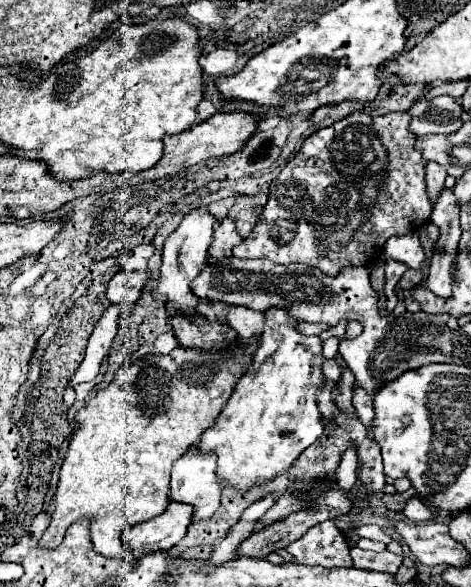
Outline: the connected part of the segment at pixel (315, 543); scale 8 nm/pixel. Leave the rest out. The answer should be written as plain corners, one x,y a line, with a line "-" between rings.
323,521
311,527
301,539
293,541
285,549
295,557
295,563
323,567
353,567
345,535
333,521

